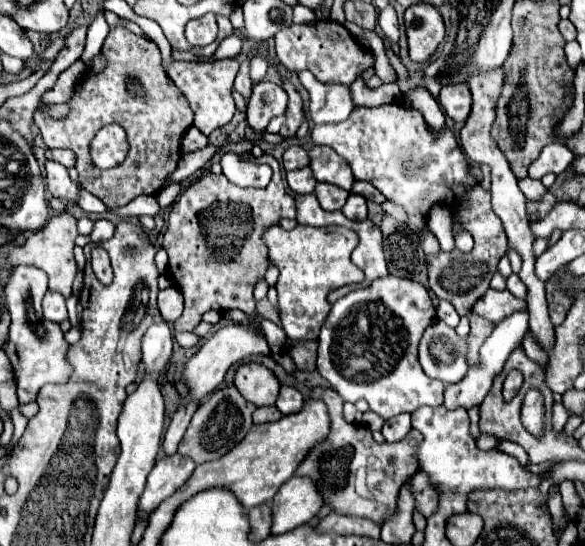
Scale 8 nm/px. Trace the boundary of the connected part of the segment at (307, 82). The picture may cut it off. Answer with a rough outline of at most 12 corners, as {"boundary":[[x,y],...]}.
{"boundary":[[298,73],[316,125],[342,123],[354,109],[340,83]]}

